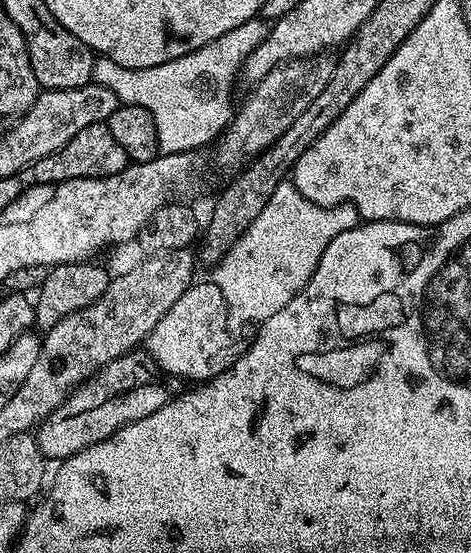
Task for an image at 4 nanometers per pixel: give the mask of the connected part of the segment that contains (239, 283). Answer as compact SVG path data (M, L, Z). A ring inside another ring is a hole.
M294 183L279 185L277 191L269 195L269 203L265 203L261 215L253 219L249 231L245 231L245 235L237 239L229 255L225 255L225 259L221 259L218 265L214 266L213 280L217 287L221 287L221 295L225 295L230 316L235 319L240 317L243 321L262 323L277 315L277 311L281 311L281 307L285 307L289 299L296 297L307 286L313 271L317 271L317 263L321 263L321 255L327 244L337 239L341 231L349 231L360 224L360 221L359 213L351 205L335 205L332 209L325 209L309 203L309 199L305 199L305 195L297 191Z

